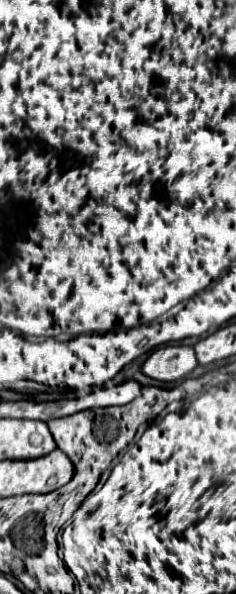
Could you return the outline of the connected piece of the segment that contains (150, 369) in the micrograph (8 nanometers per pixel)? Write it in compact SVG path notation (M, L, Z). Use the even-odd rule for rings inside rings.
M191 346L157 348L141 366L145 376L159 382L183 380L193 368L197 368L197 358Z

